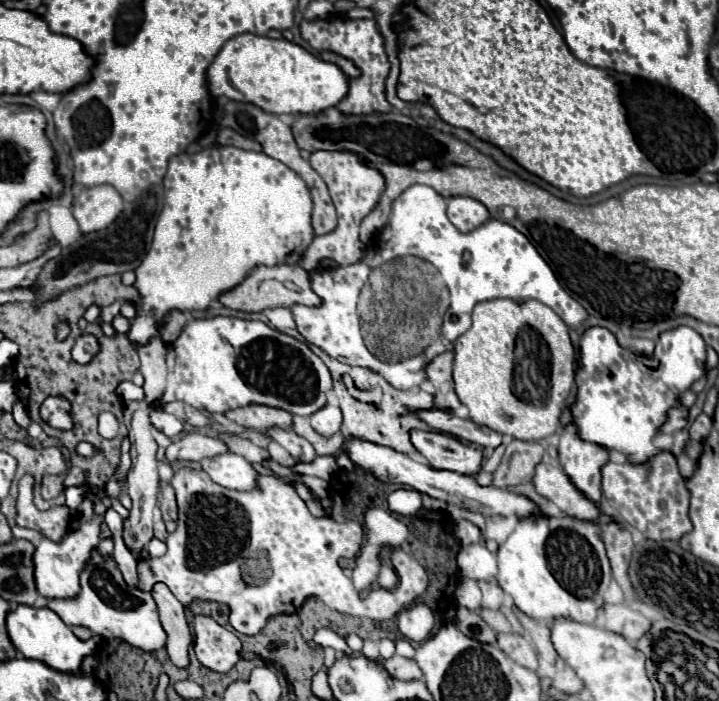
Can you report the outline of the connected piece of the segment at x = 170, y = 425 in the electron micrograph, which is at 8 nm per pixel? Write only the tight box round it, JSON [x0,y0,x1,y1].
[150,411,184,437]

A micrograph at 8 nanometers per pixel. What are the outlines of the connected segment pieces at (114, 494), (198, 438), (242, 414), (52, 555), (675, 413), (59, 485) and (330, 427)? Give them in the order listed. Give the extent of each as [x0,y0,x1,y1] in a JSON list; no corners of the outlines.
[[106,437,130,519],[166,431,226,463],[226,405,292,431],[34,515,104,599],[662,407,688,433],[42,475,64,495],[310,405,342,435]]

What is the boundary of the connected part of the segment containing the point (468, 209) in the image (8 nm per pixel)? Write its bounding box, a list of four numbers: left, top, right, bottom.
[448,197,490,233]

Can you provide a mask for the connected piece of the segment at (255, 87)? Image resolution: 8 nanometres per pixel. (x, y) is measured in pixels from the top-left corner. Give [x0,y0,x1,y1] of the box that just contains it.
[208,33,350,115]

